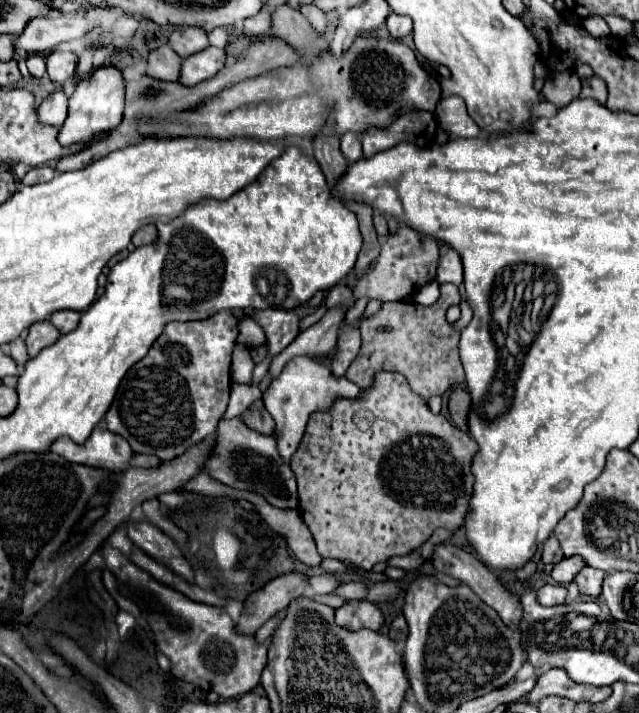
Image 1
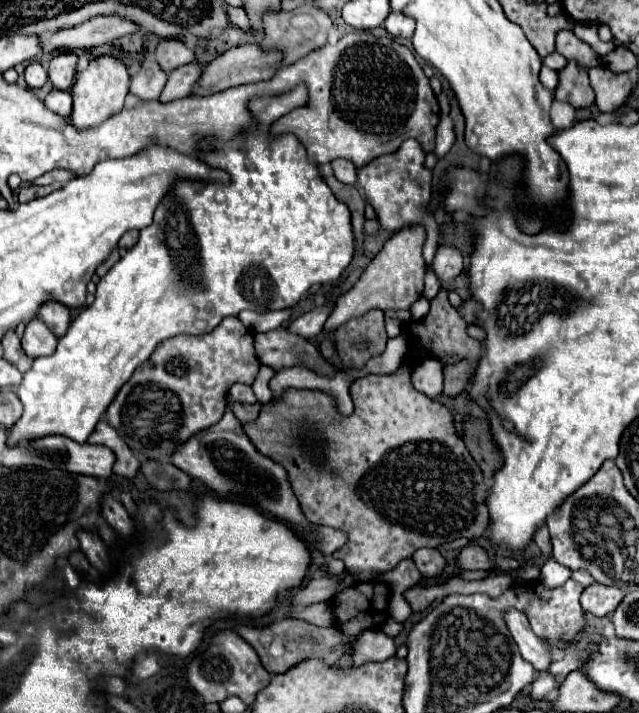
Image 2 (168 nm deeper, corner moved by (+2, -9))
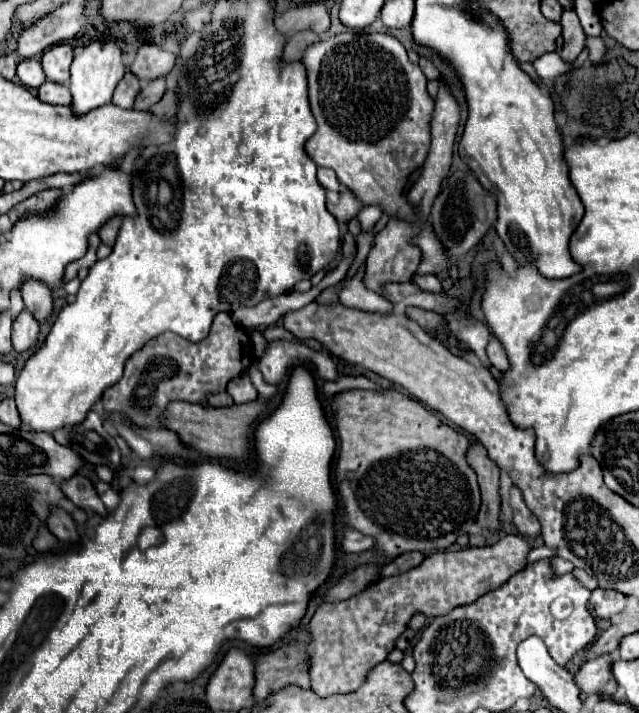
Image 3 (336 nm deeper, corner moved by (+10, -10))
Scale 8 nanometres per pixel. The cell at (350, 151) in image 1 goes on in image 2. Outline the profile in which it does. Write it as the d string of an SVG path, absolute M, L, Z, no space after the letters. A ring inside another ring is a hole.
M334 159L330 165L332 165L332 171L334 171L334 177L340 183L346 183L346 185L354 185L356 183L356 167L350 161Z

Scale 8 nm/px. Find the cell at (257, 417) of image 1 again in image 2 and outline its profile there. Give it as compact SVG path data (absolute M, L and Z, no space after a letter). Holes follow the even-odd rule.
M232 403L232 413L236 415L236 419L240 423L248 423L248 421L254 421L258 417L258 411L260 411L260 403L254 403L254 405L248 405L248 403Z

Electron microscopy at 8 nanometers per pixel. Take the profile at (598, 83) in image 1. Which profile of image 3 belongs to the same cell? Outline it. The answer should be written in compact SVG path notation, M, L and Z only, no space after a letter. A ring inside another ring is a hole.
M564 10L560 24L562 24L562 38L564 38L564 46L562 46L560 58L566 64L572 64L578 58L578 54L582 52L582 48L584 48L586 34L584 34L574 10Z

